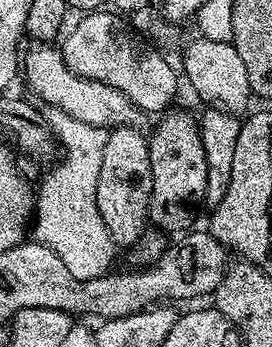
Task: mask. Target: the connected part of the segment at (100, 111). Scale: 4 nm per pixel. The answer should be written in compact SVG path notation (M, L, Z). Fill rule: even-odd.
M36 45L25 59L23 56L22 79L23 77L28 82L29 89L40 98L38 100L58 106L72 117L94 126L111 129L141 122L139 119L142 118L142 112L122 92L110 85L100 84L96 80L76 76L66 67L66 61L55 46Z

